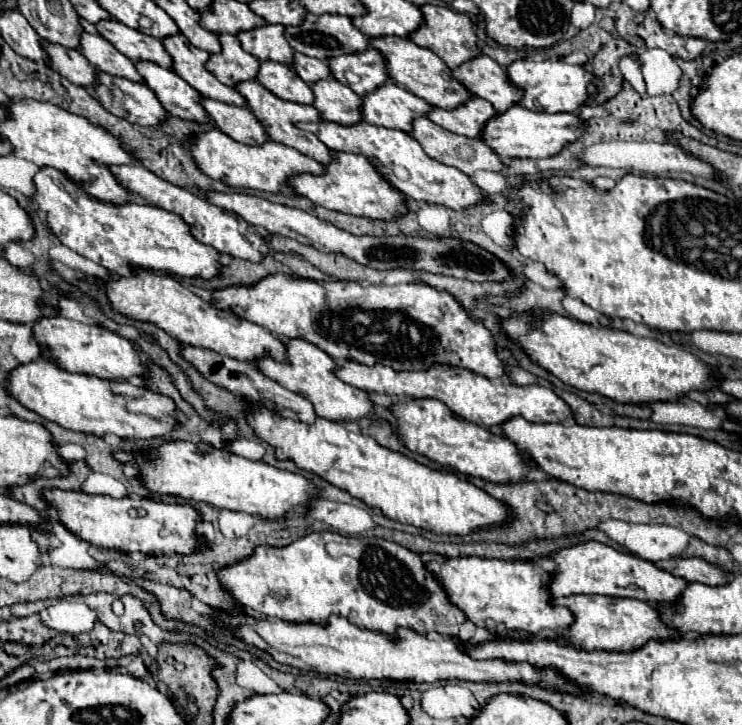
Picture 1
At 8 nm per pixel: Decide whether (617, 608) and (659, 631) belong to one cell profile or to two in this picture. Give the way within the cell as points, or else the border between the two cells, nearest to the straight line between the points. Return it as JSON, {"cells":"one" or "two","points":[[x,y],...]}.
{"cells":"one","points":[[638,614]]}

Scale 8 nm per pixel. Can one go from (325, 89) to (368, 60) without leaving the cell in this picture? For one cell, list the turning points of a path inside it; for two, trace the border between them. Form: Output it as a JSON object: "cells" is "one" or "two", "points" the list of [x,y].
{"cells":"two","points":[[331,76],[337,79],[339,83],[347,85],[347,87],[350,87],[355,93],[357,93],[357,95],[361,96]]}

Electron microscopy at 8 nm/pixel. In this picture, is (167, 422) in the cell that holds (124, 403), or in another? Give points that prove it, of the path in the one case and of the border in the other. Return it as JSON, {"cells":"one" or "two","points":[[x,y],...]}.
{"cells":"one","points":[[124,417],[164,426]]}

